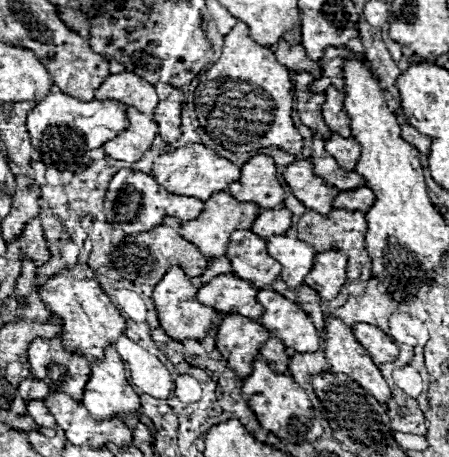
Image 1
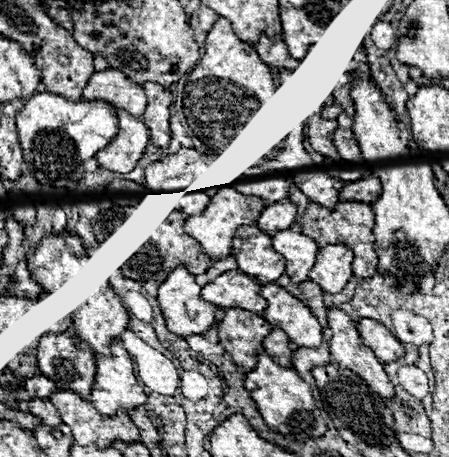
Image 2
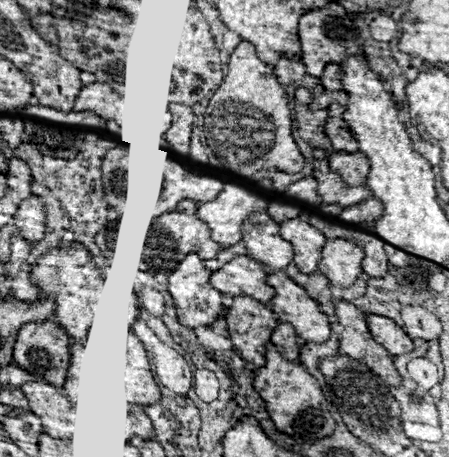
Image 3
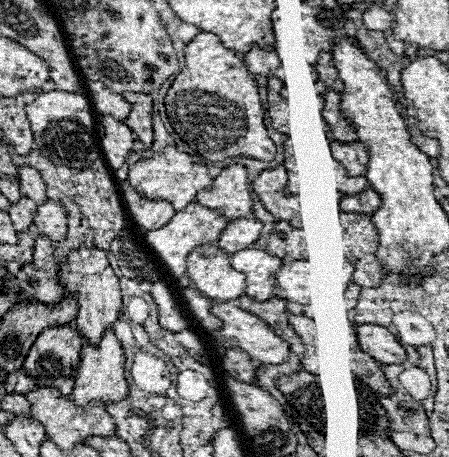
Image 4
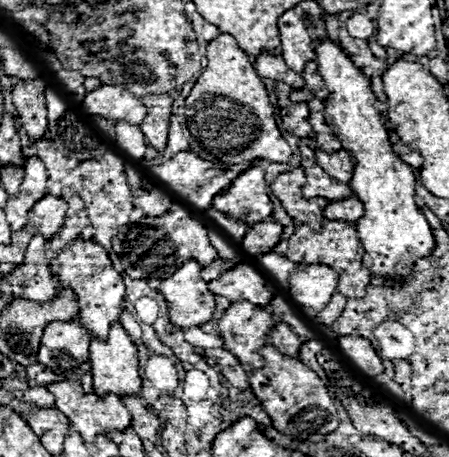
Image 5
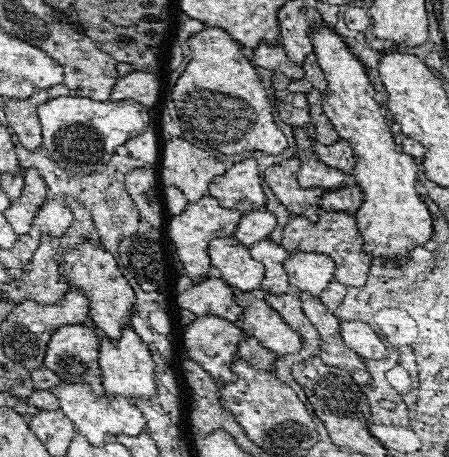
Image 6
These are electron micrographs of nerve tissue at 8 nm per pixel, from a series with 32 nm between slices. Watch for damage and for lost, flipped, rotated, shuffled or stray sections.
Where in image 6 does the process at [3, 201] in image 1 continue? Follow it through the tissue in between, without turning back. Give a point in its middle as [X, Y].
[12, 184]

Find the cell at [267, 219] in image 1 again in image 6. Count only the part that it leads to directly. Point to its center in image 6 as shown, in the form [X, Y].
[255, 227]

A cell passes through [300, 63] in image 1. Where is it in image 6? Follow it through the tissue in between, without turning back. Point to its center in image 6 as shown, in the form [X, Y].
[273, 58]

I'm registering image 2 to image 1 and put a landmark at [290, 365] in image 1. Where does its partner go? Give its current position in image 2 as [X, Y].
[293, 358]

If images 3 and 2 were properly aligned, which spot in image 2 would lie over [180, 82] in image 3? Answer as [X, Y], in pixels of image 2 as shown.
[152, 60]

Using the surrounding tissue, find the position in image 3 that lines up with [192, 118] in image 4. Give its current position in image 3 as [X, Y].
[226, 132]

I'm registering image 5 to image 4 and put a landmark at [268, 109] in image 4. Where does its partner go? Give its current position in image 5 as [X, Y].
[282, 112]

